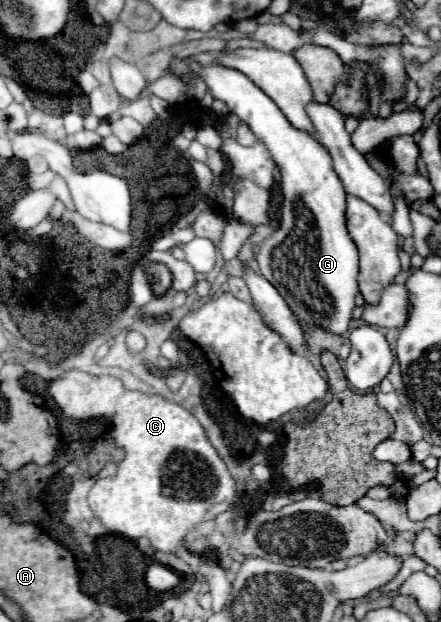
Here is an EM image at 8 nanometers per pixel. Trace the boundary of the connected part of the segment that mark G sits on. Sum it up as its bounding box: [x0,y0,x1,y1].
[196,64,358,334]

